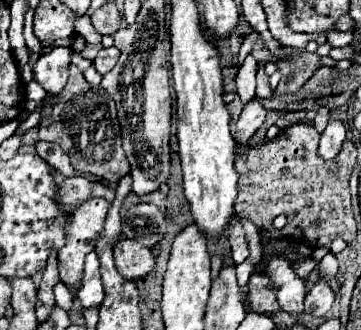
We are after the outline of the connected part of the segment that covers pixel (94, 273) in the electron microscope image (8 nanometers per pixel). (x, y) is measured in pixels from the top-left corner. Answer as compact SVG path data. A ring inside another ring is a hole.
M89 252L87 258L85 258L85 274L83 274L83 282L81 282L81 288L77 292L77 298L81 300L83 308L101 304L103 298L105 298L97 252Z

